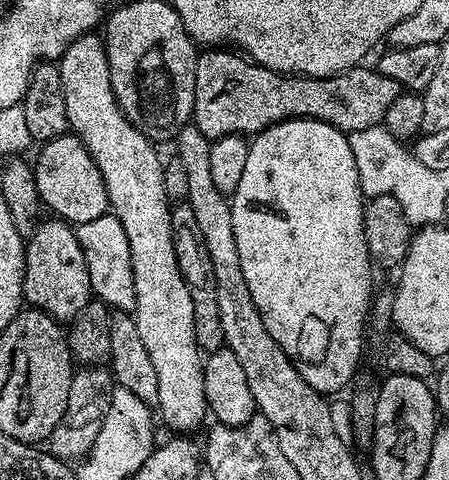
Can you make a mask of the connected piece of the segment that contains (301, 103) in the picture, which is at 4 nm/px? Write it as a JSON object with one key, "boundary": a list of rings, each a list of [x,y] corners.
{"boundary":[[[207,48],[195,60],[193,124],[206,138],[212,140],[230,134],[254,136],[267,126],[287,122],[290,118],[312,118],[344,132],[378,126],[382,123],[385,112],[389,112],[389,104],[397,100],[401,88],[389,76],[379,73],[378,69],[366,70],[365,67],[366,65],[360,64],[354,70],[348,70],[345,74],[334,74],[332,78],[307,78],[278,74],[264,66],[255,65],[246,57],[227,48]]]}

